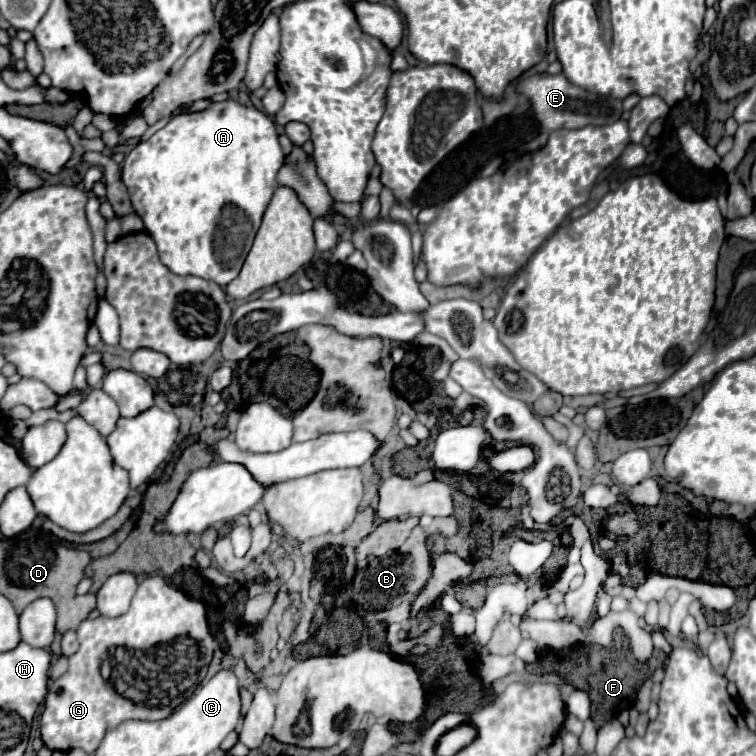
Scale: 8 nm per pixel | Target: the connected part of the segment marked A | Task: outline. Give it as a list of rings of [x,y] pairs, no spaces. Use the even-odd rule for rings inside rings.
[[[227,99],[221,103],[211,103],[199,113],[177,115],[147,143],[135,145],[123,163],[123,183],[129,189],[135,213],[143,219],[147,233],[157,243],[163,265],[167,265],[177,275],[197,275],[225,287],[239,275],[239,269],[261,225],[261,217],[277,187],[277,173],[283,163],[285,155],[279,145],[275,123],[253,105],[247,107],[233,99]],[[233,203],[237,203],[237,247],[221,247],[219,259],[213,245],[217,219],[221,217],[223,207]],[[243,229],[247,229],[245,251],[241,243]]]

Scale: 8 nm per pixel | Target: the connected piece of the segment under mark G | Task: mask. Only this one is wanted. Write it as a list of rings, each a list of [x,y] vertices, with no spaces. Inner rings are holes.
[[[151,575],[139,583],[131,601],[131,609],[119,617],[85,619],[79,629],[79,651],[69,657],[69,669],[57,681],[49,683],[45,709],[41,713],[41,737],[51,751],[71,751],[81,747],[89,755],[99,747],[103,735],[127,719],[159,721],[173,713],[185,699],[193,695],[205,679],[213,651],[217,647],[209,633],[205,605],[189,599],[181,591],[169,587],[163,577]]]

